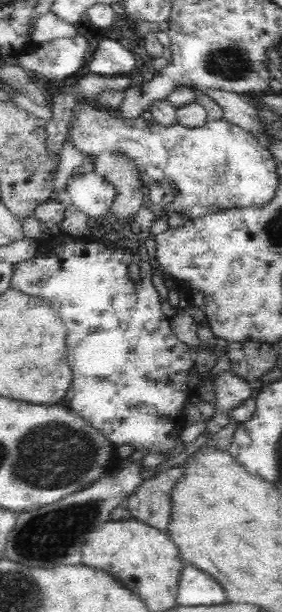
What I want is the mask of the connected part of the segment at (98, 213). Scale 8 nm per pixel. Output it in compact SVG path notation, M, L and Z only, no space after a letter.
M94 170L85 175L77 175L75 172L68 179L65 201L91 219L108 218L115 197L114 186Z

